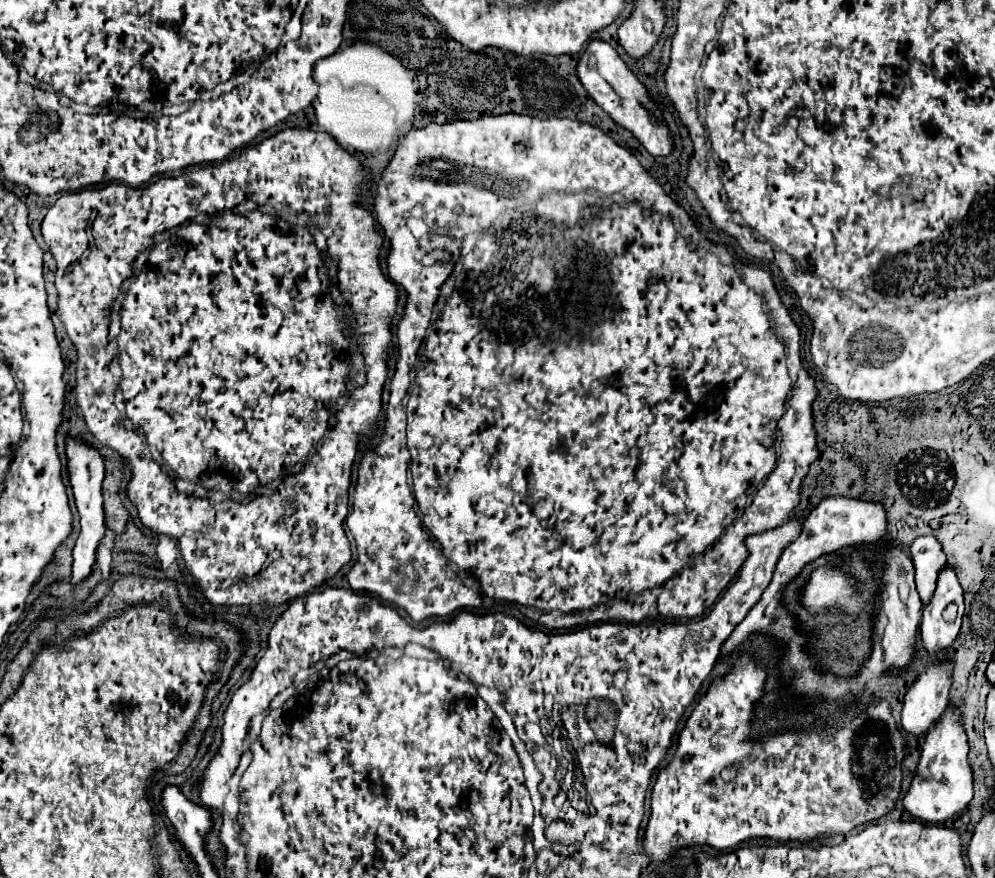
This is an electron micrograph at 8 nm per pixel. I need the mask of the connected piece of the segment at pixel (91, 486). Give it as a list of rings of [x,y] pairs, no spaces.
[[[68,437],[66,441],[66,455],[68,455],[68,475],[70,475],[70,485],[74,489],[74,499],[76,507],[80,513],[80,525],[82,533],[76,541],[74,547],[74,563],[72,563],[72,585],[82,583],[84,579],[90,577],[92,567],[96,565],[96,551],[100,541],[104,539],[106,533],[106,513],[104,513],[104,501],[102,501],[102,479],[104,479],[104,459],[100,453],[92,447],[88,447],[80,439]]]

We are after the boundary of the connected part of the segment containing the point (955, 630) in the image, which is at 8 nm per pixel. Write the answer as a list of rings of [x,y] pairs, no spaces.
[[[950,567],[940,573],[934,597],[922,613],[920,637],[926,651],[938,655],[942,649],[950,649],[960,633],[960,621],[964,615],[962,587]]]

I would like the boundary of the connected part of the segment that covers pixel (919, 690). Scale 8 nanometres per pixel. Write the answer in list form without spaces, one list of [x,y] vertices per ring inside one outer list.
[[[948,661],[946,663],[938,663],[938,665],[930,665],[918,677],[918,681],[908,689],[908,693],[904,697],[904,709],[902,709],[902,727],[904,727],[906,733],[910,733],[914,737],[924,737],[928,733],[928,729],[936,721],[940,721],[940,715],[948,707],[950,669],[952,669],[952,663],[948,663]]]

